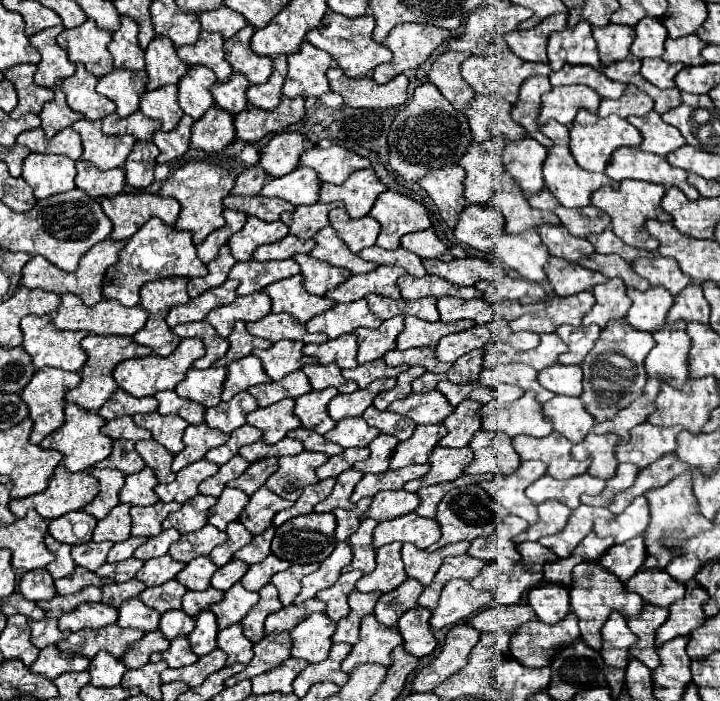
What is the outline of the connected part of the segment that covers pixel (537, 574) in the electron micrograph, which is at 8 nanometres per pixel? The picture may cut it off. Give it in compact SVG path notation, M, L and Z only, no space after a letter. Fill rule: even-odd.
M522 542L518 544L518 552L522 554L517 562L512 560L498 560L498 562L490 562L484 566L482 574L476 576L470 584L474 588L480 588L480 590L486 590L490 592L498 602L499 605L515 605L518 604L518 598L523 596L530 589L536 587L538 582L543 580L543 566L546 562L552 562L556 560L558 556L552 552L552 550L546 550L540 542ZM514 566L514 568L512 568ZM500 572L500 574L498 574Z

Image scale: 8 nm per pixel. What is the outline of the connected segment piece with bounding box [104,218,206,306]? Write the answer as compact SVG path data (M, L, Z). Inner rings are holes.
M150 218L122 248L116 266L108 268L104 278L104 298L114 298L124 306L136 306L140 302L140 288L146 282L172 278L172 276L204 276L206 264L196 256L192 234L166 226L160 218ZM160 264L160 266L156 266Z

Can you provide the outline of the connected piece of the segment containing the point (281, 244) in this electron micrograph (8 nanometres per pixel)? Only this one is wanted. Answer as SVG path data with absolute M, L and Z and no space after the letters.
M288 234L286 238L272 242L272 244L264 244L258 250L254 250L254 260L258 262L266 262L266 260L286 260L292 258L298 252L310 252L314 248L314 240L302 240L298 236Z

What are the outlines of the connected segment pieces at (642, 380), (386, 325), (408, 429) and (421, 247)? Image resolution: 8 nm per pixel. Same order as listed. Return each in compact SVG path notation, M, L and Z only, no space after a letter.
M626 318L608 322L602 330L596 346L588 352L588 356L582 362L584 370L584 392L582 402L586 410L596 418L596 422L604 422L614 418L614 414L634 402L638 396L642 396L644 384L646 384L646 370L644 370L644 358L654 348L652 334L634 330Z
M394 316L390 320L384 320L378 330L370 328L358 328L358 364L366 364L372 360L382 358L388 350L396 348L396 336L402 332L404 318Z
M370 406L364 416L362 416L370 426L378 428L380 432L384 434L390 434L390 436L396 436L398 440L408 440L416 428L414 422L410 422L410 418L404 418L404 416L398 416L394 412L378 412L374 406Z
M432 228L422 230L422 232L414 232L414 234L406 234L400 240L400 246L418 254L422 260L428 258L438 258L438 260L452 260L452 252L440 242L440 238L436 236L436 232Z

